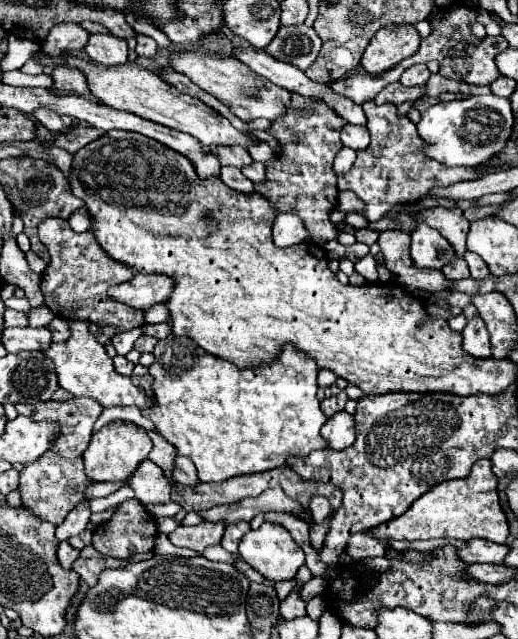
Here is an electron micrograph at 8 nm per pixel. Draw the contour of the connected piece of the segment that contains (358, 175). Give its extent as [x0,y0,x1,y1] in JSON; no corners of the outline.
[338,102,476,222]

